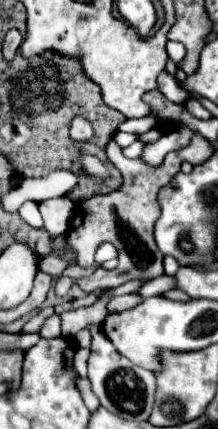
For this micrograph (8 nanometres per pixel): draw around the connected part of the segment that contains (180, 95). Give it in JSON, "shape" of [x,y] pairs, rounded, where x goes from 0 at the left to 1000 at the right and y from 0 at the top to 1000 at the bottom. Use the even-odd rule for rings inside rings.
{"shape":[[[748,166],[739,179],[729,179],[729,212],[739,212],[775,235],[803,235],[803,240],[821,240],[821,245],[849,245],[858,231],[867,231],[867,217],[858,217],[849,207],[830,207],[830,203],[803,193],[803,184],[794,184],[784,175],[766,175],[757,166]]]}

